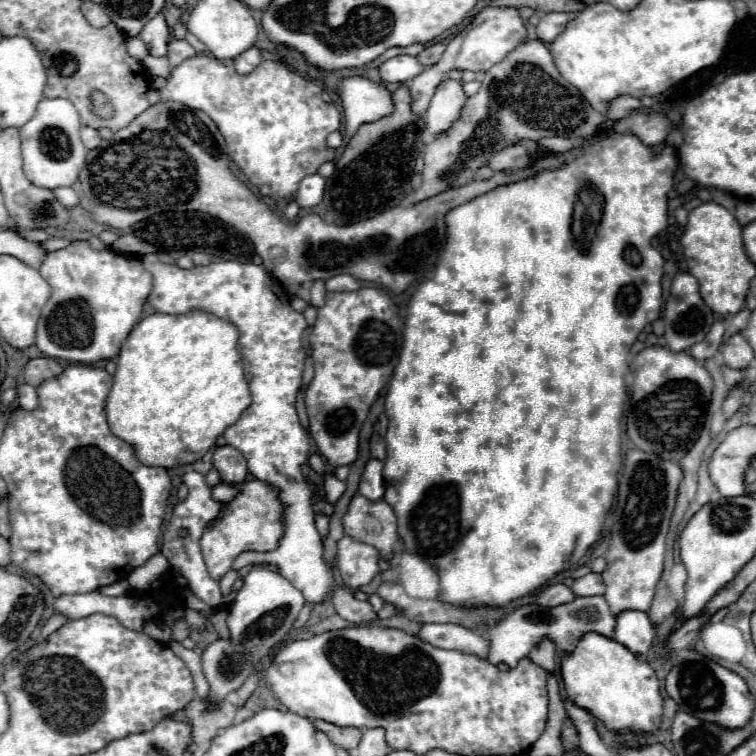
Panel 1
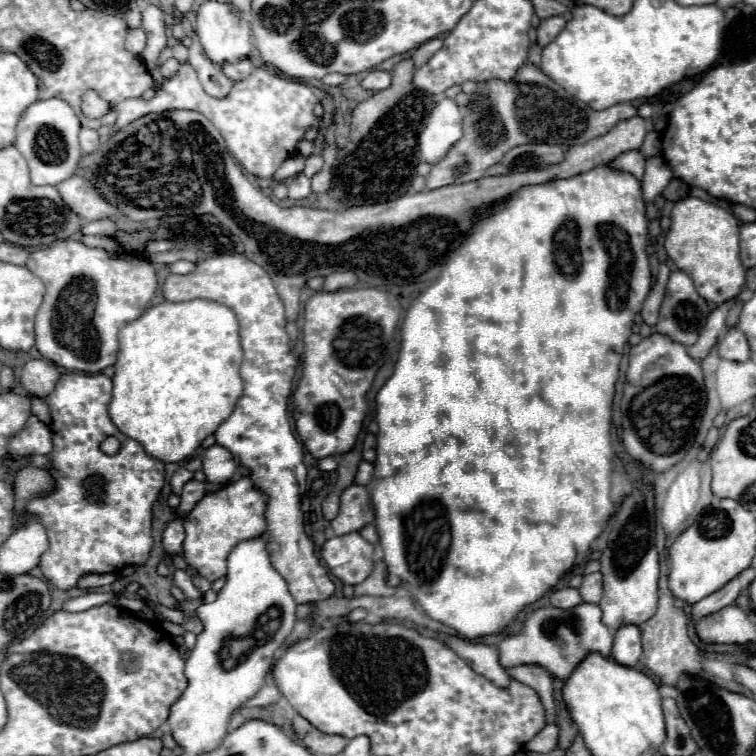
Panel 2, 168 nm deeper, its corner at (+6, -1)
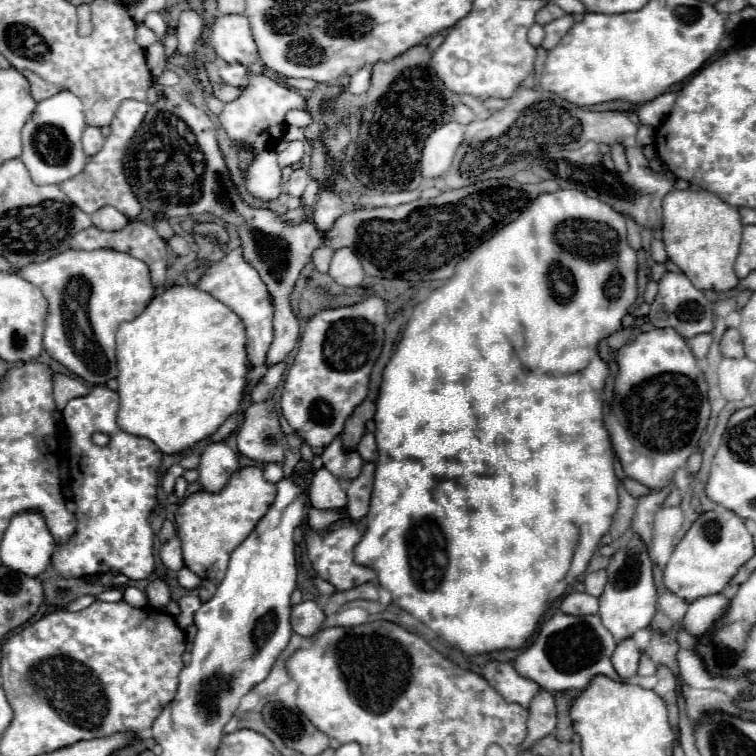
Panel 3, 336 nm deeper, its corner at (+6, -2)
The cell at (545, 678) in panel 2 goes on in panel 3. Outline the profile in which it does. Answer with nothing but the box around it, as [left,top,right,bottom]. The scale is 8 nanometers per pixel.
[522,689,556,751]

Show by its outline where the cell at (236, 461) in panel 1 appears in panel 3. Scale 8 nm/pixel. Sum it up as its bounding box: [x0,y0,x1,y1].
[198,443,238,493]

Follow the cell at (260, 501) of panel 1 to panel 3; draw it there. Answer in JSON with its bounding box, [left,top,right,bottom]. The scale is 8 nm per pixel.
[176,465,276,583]

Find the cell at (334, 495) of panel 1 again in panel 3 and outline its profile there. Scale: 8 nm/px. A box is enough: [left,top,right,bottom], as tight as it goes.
[320,435,364,481]

